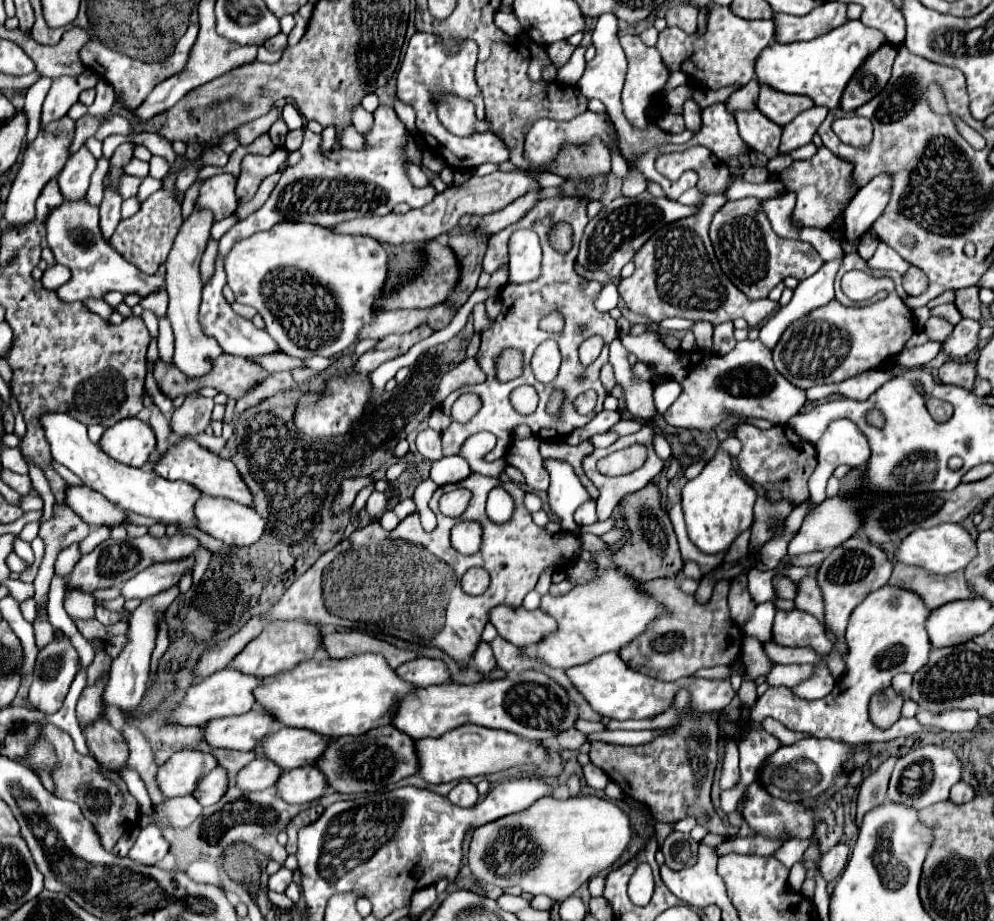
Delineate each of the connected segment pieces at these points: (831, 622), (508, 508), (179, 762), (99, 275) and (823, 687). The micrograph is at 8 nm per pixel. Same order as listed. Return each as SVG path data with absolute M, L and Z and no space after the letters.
M861 537L847 539L845 543L841 543L841 547L835 547L827 555L827 559L819 565L817 581L819 581L819 587L823 591L823 599L825 599L827 633L829 633L829 639L833 641L833 645L839 653L845 655L845 649L847 649L845 627L849 621L849 613L853 613L857 603L861 603L861 599L865 599L869 593L887 585L891 571L893 571L893 563L887 557L887 553L881 547L869 543Z
M495 487L491 493L489 493L489 499L487 499L487 507L485 507L485 513L487 513L487 519L491 523L507 523L511 521L514 512L514 499L501 487Z
M177 751L165 765L159 767L157 781L163 795L191 795L203 775L217 767L217 759L203 751Z
M87 197L77 201L67 199L61 203L61 207L49 211L49 219L45 219L45 237L55 255L55 261L71 269L71 279L57 289L63 301L103 299L103 295L109 291L137 291L141 293L141 297L145 297L151 291L161 289L165 283L159 275L143 275L141 271L137 271L137 267L127 263L117 251L113 251L111 243L105 241L99 229L99 207L91 205Z
M819 661L815 665L815 675L807 681L803 681L801 685L793 687L795 695L803 697L803 699L823 699L825 695L829 695L829 691L835 687L835 679L829 675L829 669L825 667L823 661Z

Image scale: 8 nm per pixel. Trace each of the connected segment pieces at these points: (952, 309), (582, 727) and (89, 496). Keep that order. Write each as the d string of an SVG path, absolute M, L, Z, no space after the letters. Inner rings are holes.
M951 303L951 305L939 305L939 307L935 307L935 309L931 309L931 315L937 315L937 317L943 317L943 319L947 319L951 325L957 325L963 317L961 317L961 313L959 313L959 309Z
M581 719L576 721L575 728L585 734L606 730L606 726L602 722L582 721Z
M69 487L67 489L67 505L89 525L97 527L119 527L127 525L127 513L109 503L101 493L89 489L89 487Z

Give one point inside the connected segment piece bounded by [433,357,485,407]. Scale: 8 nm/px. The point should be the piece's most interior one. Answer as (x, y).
(467, 373)

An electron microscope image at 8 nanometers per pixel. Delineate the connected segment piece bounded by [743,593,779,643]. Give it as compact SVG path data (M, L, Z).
M775 593L775 597L771 601L765 601L765 603L757 605L753 617L743 627L745 635L751 635L751 637L759 639L761 643L767 643L771 639L773 619L775 619L775 613L777 613L777 605L775 605L777 599L779 599L779 595Z

